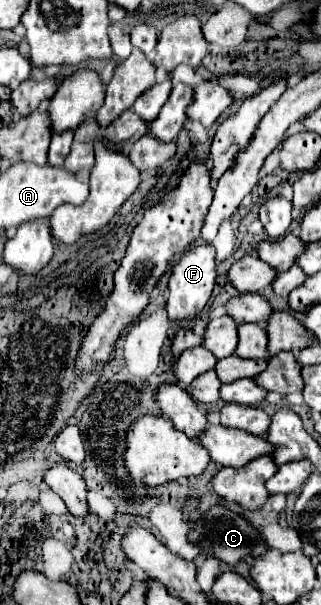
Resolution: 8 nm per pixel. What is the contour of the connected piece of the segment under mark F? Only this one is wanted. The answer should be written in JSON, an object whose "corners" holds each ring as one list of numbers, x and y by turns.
{"corners":[[202,244,186,250,174,264,170,276,170,296,168,296,168,316,170,320,194,318,208,302,216,278,216,250,212,244]]}

